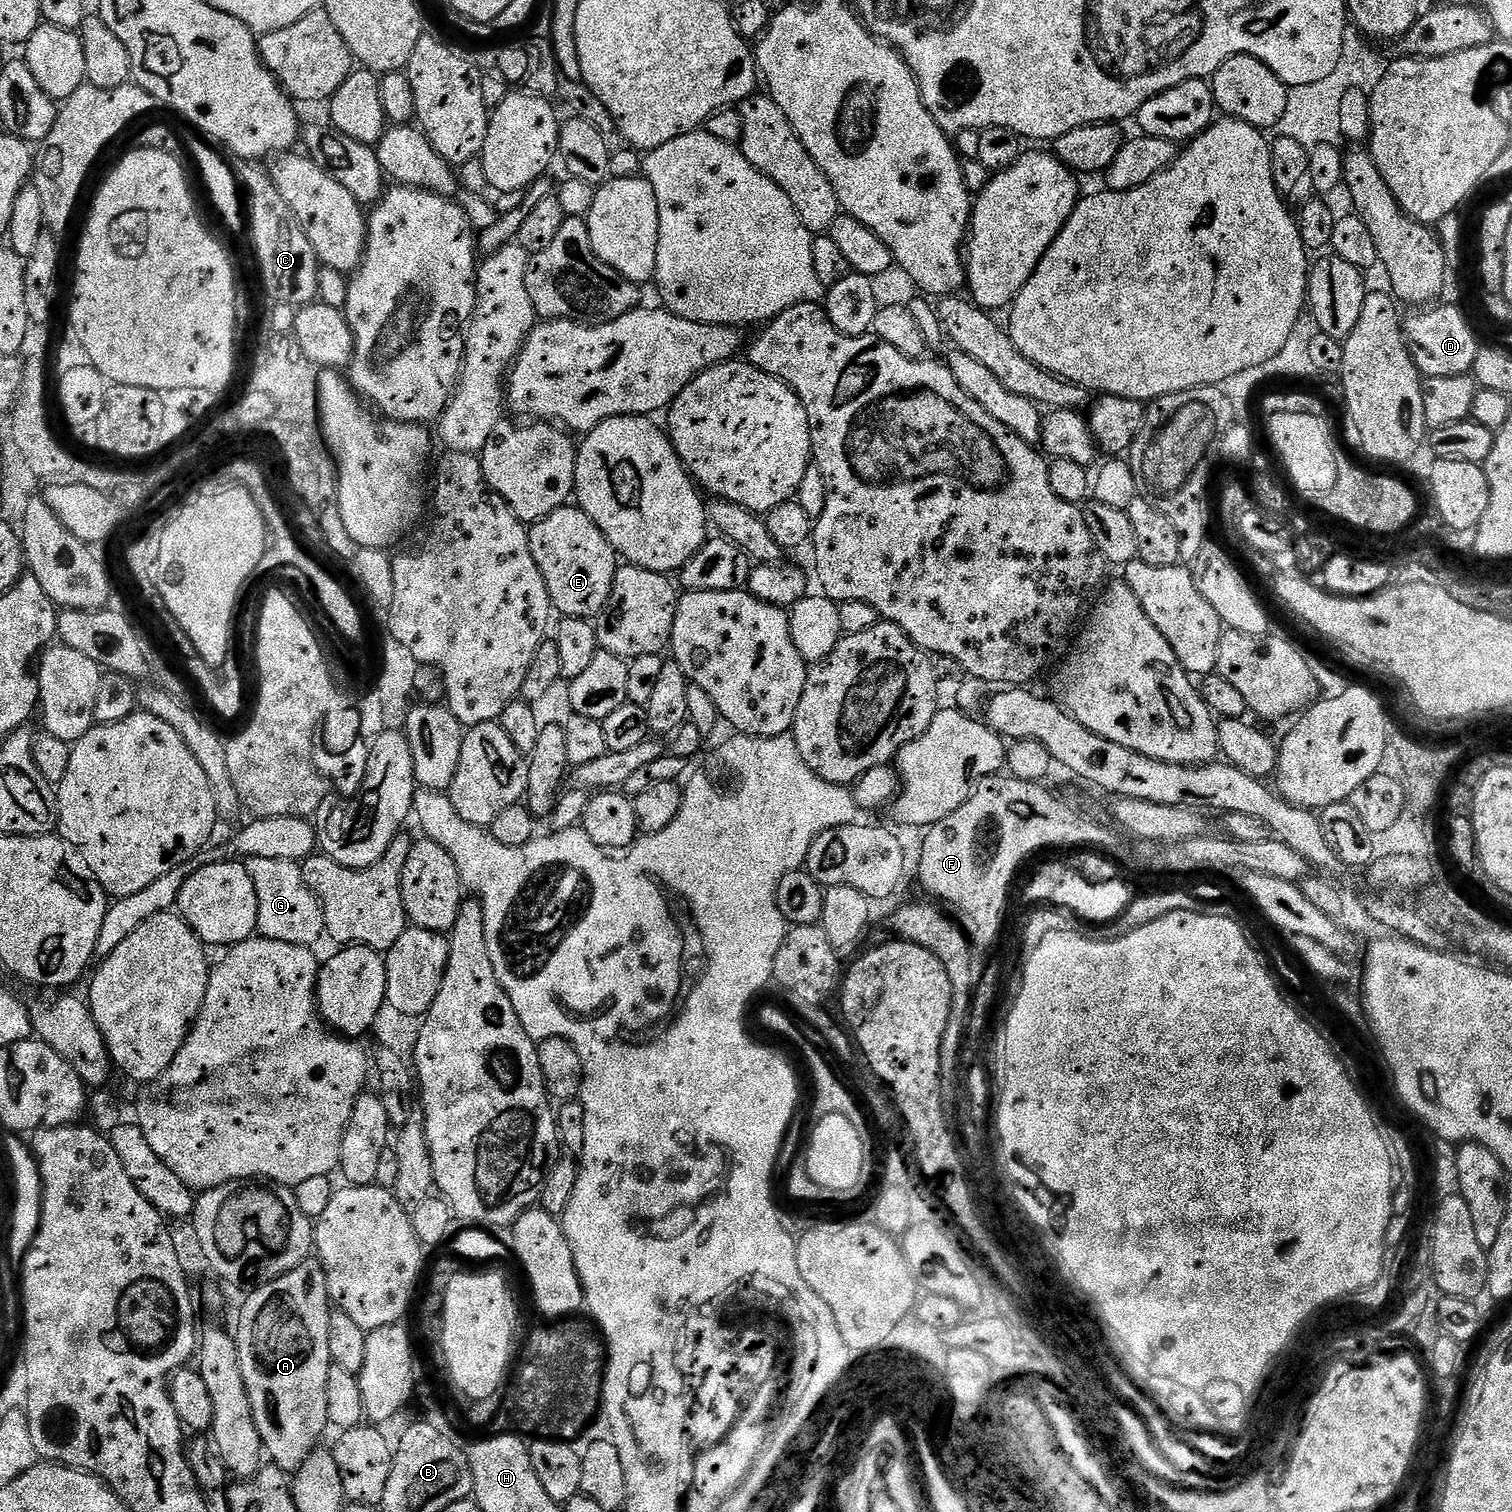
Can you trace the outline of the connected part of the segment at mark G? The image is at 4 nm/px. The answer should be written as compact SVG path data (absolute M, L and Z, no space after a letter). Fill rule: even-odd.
M247 857L246 867L250 882L254 882L254 894L258 894L258 922L256 931L267 940L290 942L290 946L312 948L325 935L324 915L320 899L306 886L297 861L286 862L282 858Z

